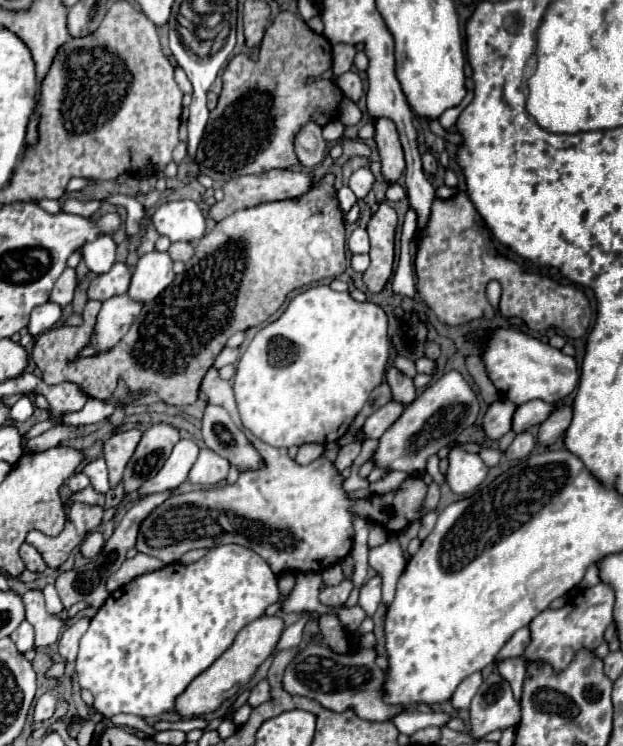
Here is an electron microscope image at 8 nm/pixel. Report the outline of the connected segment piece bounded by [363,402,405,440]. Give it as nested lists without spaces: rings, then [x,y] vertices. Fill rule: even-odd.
[[[389,402],[385,404],[383,408],[379,408],[377,412],[373,412],[367,420],[365,420],[365,426],[363,426],[363,432],[367,438],[379,438],[401,414],[403,414],[405,406],[399,404],[399,402]]]

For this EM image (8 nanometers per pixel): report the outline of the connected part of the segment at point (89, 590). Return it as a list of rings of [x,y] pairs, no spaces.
[[[171,490],[141,498],[131,510],[127,510],[127,514],[123,516],[121,524],[115,528],[113,536],[105,542],[101,554],[99,554],[95,560],[87,562],[87,564],[85,564],[83,568],[79,568],[79,570],[69,570],[69,572],[65,572],[65,574],[61,574],[61,576],[57,578],[55,588],[57,588],[59,598],[61,598],[61,602],[63,602],[65,608],[71,608],[71,606],[77,604],[77,602],[87,602],[87,604],[91,604],[91,606],[95,606],[95,608],[101,608],[101,606],[103,606],[103,602],[109,598],[109,592],[107,592],[107,586],[105,586],[105,584],[107,584],[109,576],[115,574],[115,572],[121,568],[121,564],[125,562],[127,550],[131,550],[131,548],[135,546],[135,538],[137,538],[139,524],[149,516],[149,512],[151,512],[153,508],[157,508],[157,506],[159,506],[161,502],[165,502],[169,496],[171,496]]]

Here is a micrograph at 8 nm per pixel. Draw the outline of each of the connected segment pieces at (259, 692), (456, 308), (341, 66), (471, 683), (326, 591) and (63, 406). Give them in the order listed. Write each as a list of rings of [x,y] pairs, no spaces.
[[[263,680],[263,682],[259,682],[253,690],[251,690],[251,696],[249,696],[249,706],[259,706],[259,704],[263,704],[263,702],[267,702],[269,700],[269,684],[267,684],[267,680]]]
[[[459,192],[451,202],[433,202],[427,234],[417,246],[415,270],[417,292],[439,318],[439,322],[457,326],[473,320],[473,310],[489,312],[485,288],[487,282],[497,280],[503,290],[499,302],[501,316],[521,318],[531,330],[555,326],[561,328],[569,338],[581,338],[587,332],[593,312],[587,296],[577,286],[565,286],[545,276],[525,272],[519,264],[501,256],[491,244],[493,240],[467,194]]]
[[[335,44],[333,46],[333,78],[331,82],[337,84],[337,78],[351,70],[355,58],[355,48],[351,44]]]
[[[475,672],[471,676],[467,676],[455,690],[455,694],[451,696],[451,704],[455,710],[467,710],[471,704],[471,698],[475,696],[475,692],[481,686],[481,672]]]
[[[343,580],[339,586],[325,586],[319,592],[319,600],[321,600],[321,604],[327,604],[327,606],[343,604],[347,600],[351,588],[353,588],[351,580]]]
[[[21,374],[11,382],[39,382],[39,394],[43,394],[49,400],[49,414],[53,418],[61,418],[63,412],[73,412],[73,410],[81,410],[83,404],[87,402],[87,396],[81,392],[79,386],[63,382],[57,386],[47,386],[41,378],[33,376],[33,374]]]

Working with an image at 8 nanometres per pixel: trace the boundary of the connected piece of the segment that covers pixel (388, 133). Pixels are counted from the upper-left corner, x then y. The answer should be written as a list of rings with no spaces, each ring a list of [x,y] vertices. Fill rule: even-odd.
[[[375,118],[375,144],[381,156],[385,178],[389,182],[397,182],[405,170],[405,158],[397,126],[391,122],[391,118]]]

